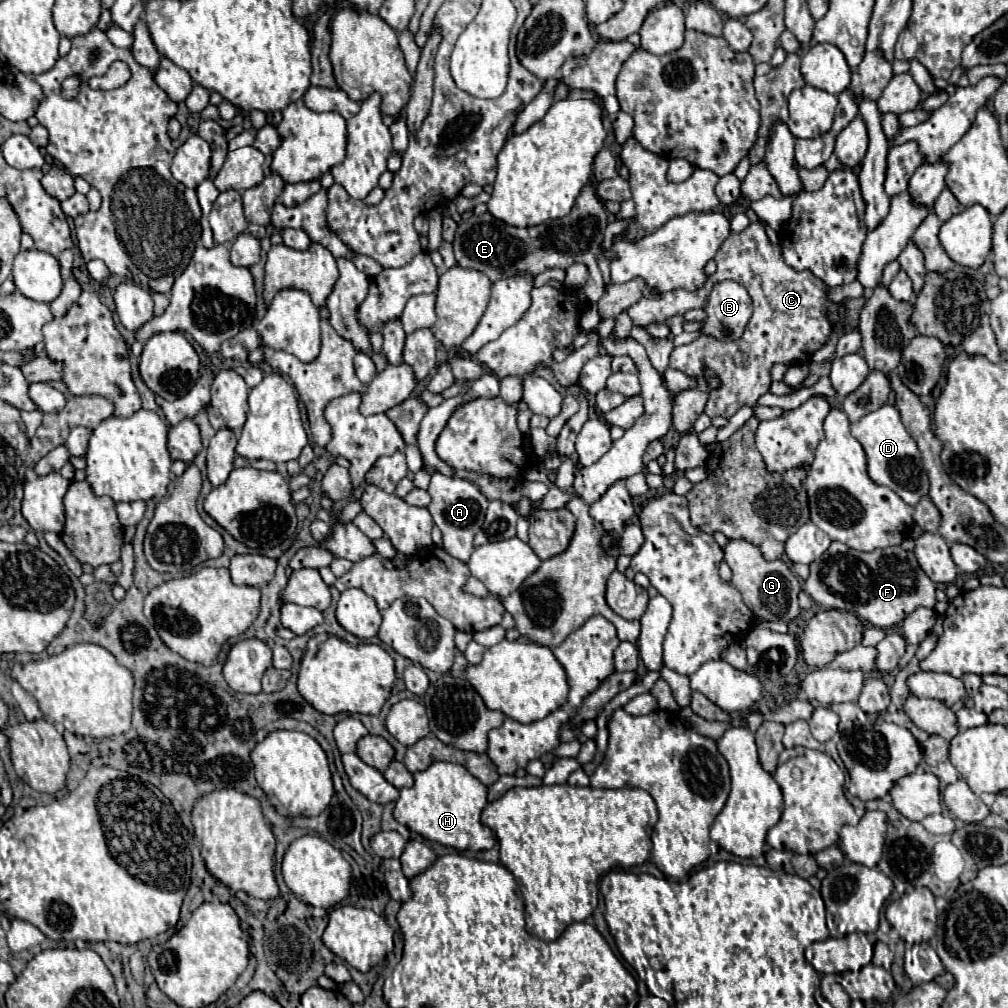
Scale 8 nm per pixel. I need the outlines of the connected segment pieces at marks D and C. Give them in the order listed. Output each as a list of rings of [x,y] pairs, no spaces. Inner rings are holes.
[[[885,404],[877,412],[867,414],[857,424],[851,424],[851,434],[861,442],[865,454],[867,454],[867,466],[869,466],[869,478],[879,484],[891,488],[905,504],[915,506],[923,496],[929,492],[929,478],[921,462],[919,448],[915,440],[909,436],[901,422],[901,414],[895,406]]]
[[[751,222],[748,227],[749,238],[735,238],[731,235],[723,242],[715,254],[717,272],[709,276],[705,288],[695,292],[667,292],[661,300],[641,298],[627,312],[635,326],[646,328],[651,323],[665,323],[675,314],[684,314],[688,310],[703,308],[707,304],[708,294],[721,280],[731,278],[743,284],[753,300],[753,316],[743,332],[743,338],[723,344],[711,336],[699,338],[687,346],[679,346],[671,354],[671,368],[691,374],[699,380],[699,388],[709,392],[709,402],[705,406],[707,416],[731,418],[743,406],[755,406],[757,398],[769,390],[767,372],[775,362],[803,364],[827,342],[831,334],[831,324],[825,318],[825,306],[829,304],[825,292],[827,286],[809,270],[795,270],[783,260],[781,248],[773,246],[759,222]],[[763,270],[763,276],[753,276],[753,272]],[[727,356],[727,360],[723,360]],[[709,366],[715,370],[723,382],[719,390],[711,390],[705,382],[701,370]]]

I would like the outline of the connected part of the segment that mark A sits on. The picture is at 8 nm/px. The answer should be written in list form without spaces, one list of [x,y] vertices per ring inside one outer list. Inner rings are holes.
[[[435,472],[431,476],[429,494],[431,494],[431,504],[427,508],[433,516],[435,526],[443,534],[445,552],[467,562],[473,552],[473,538],[481,530],[481,524],[485,520],[485,512],[487,512],[487,504],[489,504],[487,498],[481,494],[481,490],[475,484],[471,484],[467,480],[459,480],[455,476],[445,476],[441,472]]]

